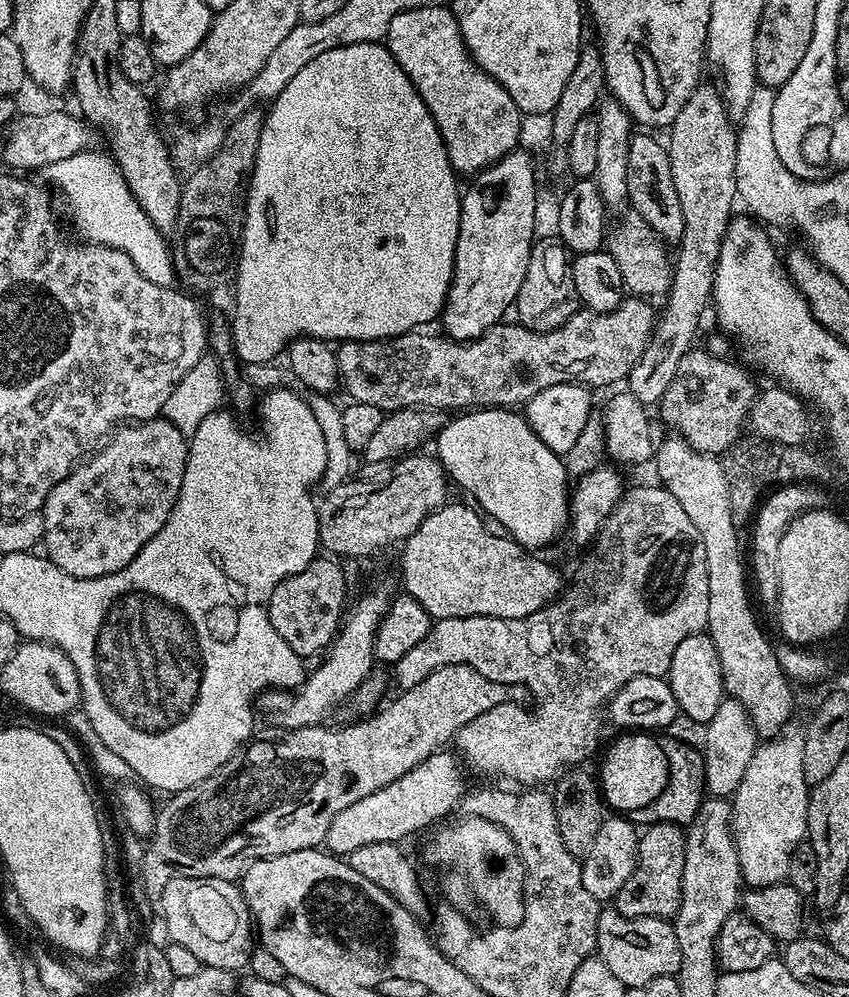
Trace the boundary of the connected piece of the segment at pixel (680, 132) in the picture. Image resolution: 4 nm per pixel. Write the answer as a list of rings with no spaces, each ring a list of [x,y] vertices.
[[[707,82],[696,85],[686,106],[682,106],[682,114],[674,118],[674,122],[667,129],[666,147],[670,158],[670,174],[674,174],[674,190],[678,190],[678,203],[682,206],[682,238],[678,241],[677,252],[674,252],[674,267],[672,270],[672,284],[668,288],[664,313],[659,313],[658,319],[652,326],[652,337],[648,339],[646,350],[642,350],[640,363],[630,370],[626,381],[627,391],[632,392],[638,402],[645,406],[659,405],[666,394],[666,386],[674,382],[674,374],[678,370],[678,362],[693,347],[692,339],[700,328],[700,319],[704,316],[704,307],[709,307],[712,299],[712,278],[716,273],[716,259],[720,253],[720,243],[724,241],[724,234],[728,229],[728,221],[733,219],[732,203],[737,203],[736,175],[736,134],[733,117],[728,115],[724,107],[724,97],[719,87],[712,88]]]

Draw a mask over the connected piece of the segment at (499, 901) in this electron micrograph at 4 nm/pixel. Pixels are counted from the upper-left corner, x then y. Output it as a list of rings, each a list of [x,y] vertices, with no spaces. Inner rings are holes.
[[[465,815],[463,819],[440,826],[445,828],[437,827],[424,850],[425,858],[444,871],[447,899],[460,902],[456,900],[476,896],[477,902],[492,915],[493,925],[520,924],[524,917],[524,863],[520,860],[519,849],[510,834],[503,832],[494,822],[480,816]]]

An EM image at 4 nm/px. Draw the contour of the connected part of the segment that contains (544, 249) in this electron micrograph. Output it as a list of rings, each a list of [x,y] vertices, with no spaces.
[[[541,235],[533,243],[530,262],[526,266],[526,278],[522,278],[522,286],[518,289],[518,298],[514,305],[514,316],[516,312],[515,319],[518,323],[535,332],[549,332],[562,326],[582,308],[578,290],[574,290],[573,257],[559,235],[551,235]]]

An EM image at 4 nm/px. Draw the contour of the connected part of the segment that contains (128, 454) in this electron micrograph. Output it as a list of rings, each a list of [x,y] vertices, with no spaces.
[[[165,418],[129,423],[104,446],[50,490],[42,509],[43,551],[74,578],[102,578],[130,563],[170,518],[188,465],[185,433]]]

